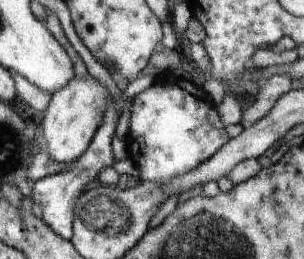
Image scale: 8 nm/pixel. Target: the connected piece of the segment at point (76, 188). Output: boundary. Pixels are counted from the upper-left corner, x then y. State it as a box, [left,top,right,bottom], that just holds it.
[31,97,121,241]

